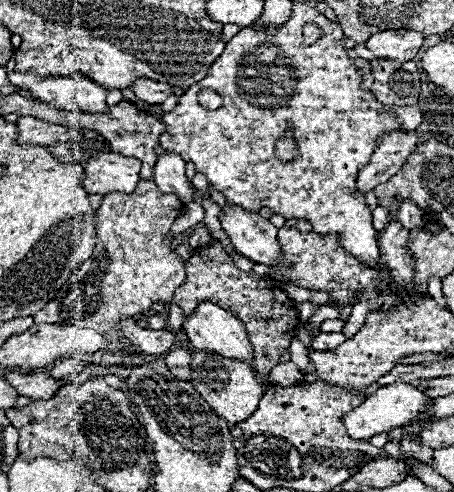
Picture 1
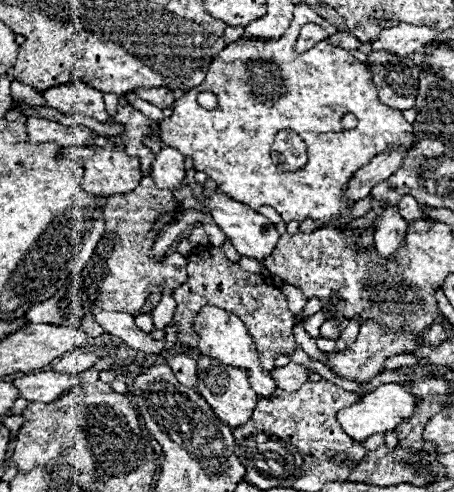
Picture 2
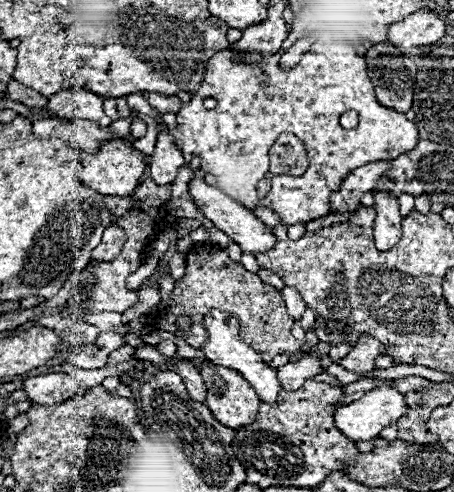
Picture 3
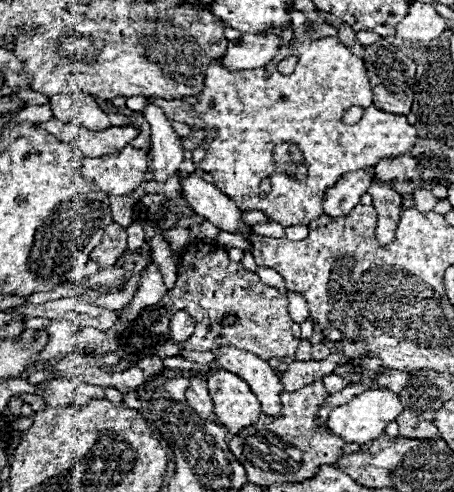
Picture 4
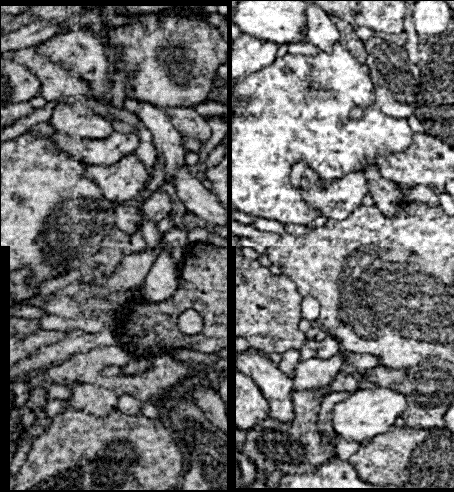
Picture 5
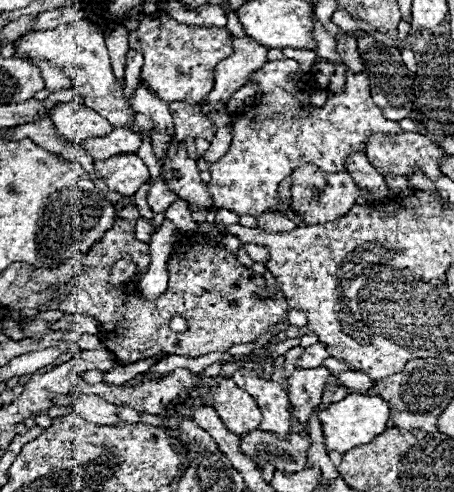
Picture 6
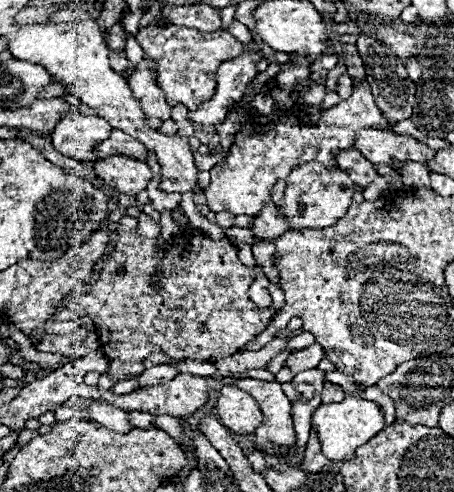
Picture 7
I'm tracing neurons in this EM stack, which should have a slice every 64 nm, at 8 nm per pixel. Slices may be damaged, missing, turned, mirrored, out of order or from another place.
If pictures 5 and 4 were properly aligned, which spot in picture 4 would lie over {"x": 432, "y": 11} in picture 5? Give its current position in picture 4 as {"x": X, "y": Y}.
{"x": 428, "y": 11}

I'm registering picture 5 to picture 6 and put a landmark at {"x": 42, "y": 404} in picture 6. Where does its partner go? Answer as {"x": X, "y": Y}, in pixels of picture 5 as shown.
{"x": 51, "y": 402}

